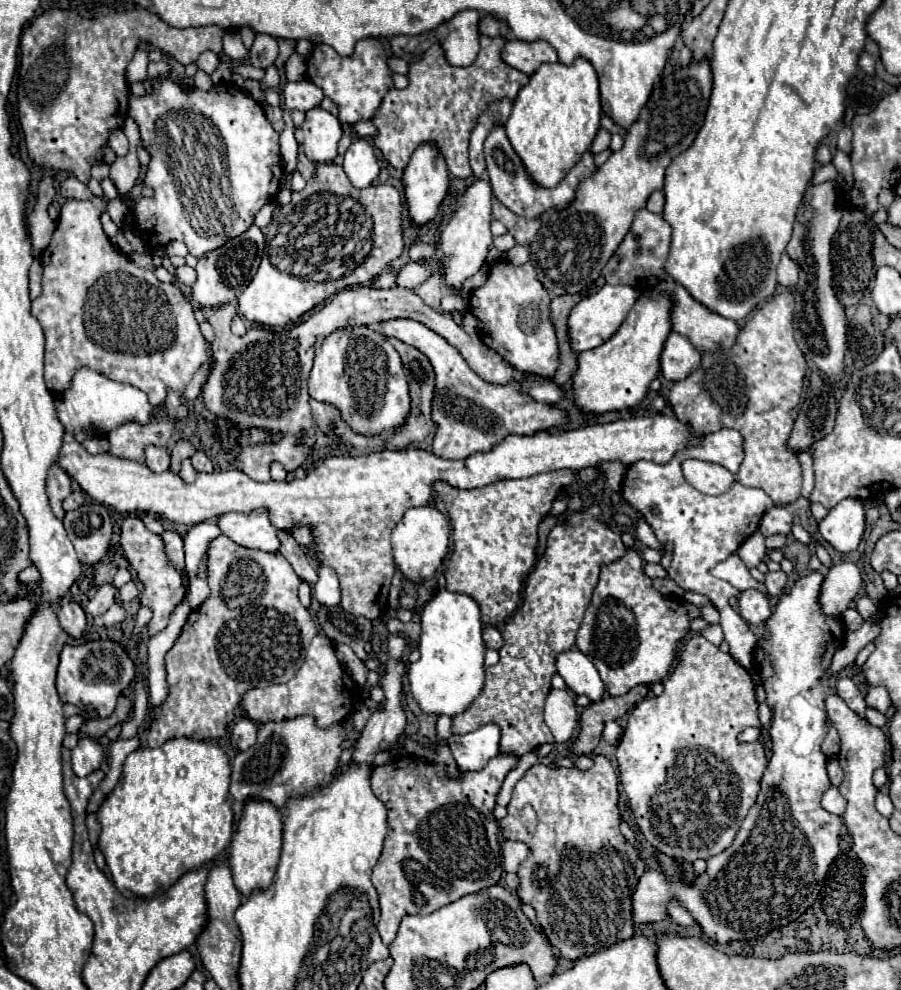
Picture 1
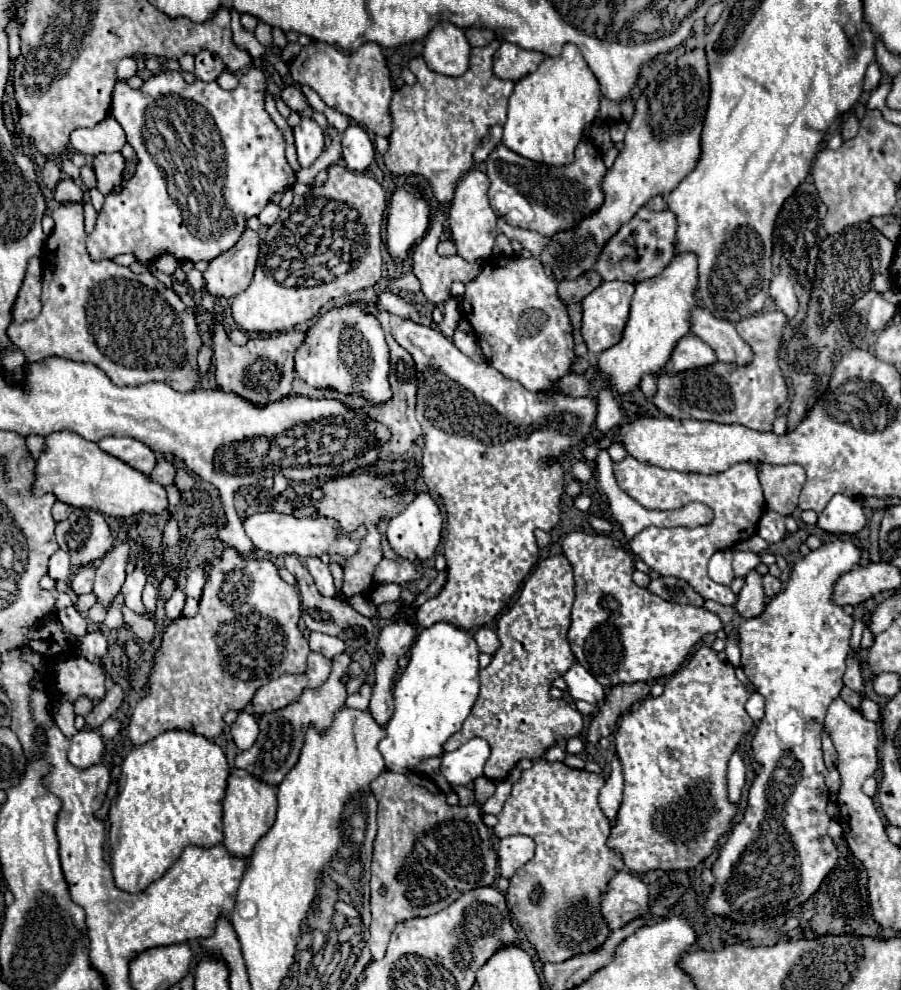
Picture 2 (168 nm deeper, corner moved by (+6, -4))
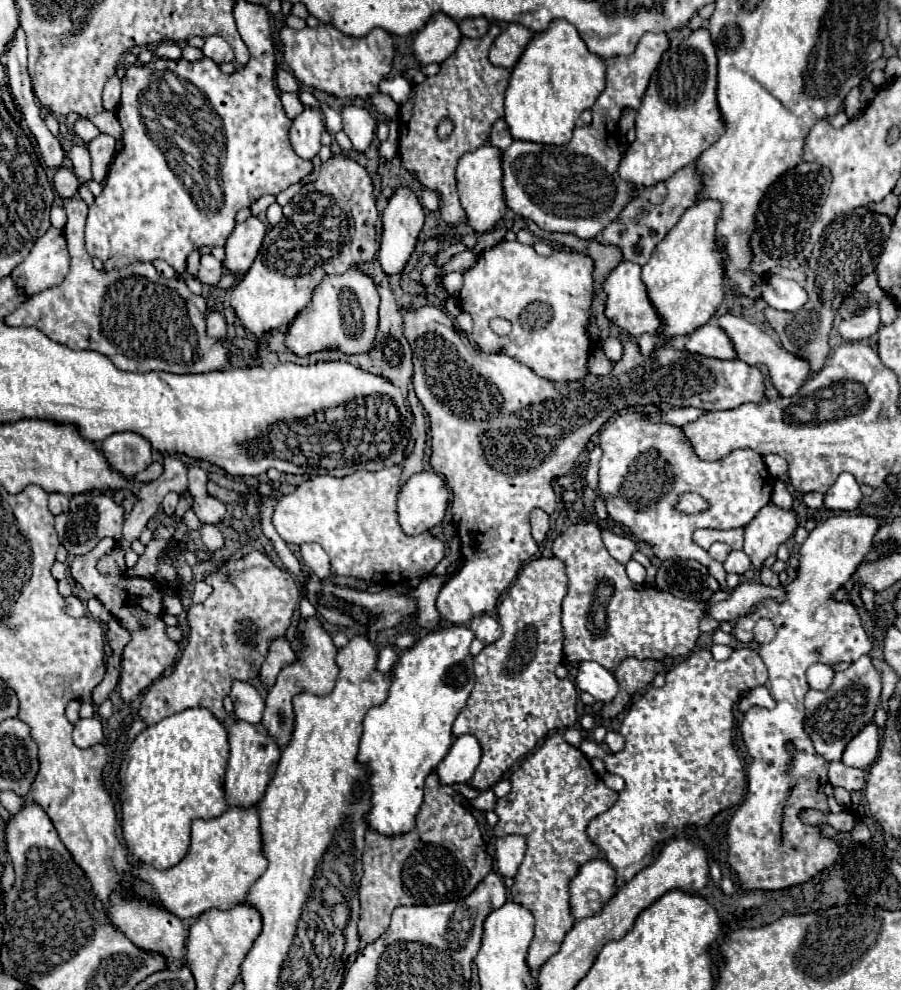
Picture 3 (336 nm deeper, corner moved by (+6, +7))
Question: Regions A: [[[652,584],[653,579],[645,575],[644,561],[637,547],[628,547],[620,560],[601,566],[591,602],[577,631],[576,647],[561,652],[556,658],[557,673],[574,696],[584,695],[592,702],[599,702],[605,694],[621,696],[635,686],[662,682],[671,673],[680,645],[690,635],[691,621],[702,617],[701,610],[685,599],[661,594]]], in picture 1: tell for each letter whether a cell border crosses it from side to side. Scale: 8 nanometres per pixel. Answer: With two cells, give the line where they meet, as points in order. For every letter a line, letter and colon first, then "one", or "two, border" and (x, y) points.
A: two, border (575, 647), (598, 667), (599, 677), (603, 682), (606, 693)

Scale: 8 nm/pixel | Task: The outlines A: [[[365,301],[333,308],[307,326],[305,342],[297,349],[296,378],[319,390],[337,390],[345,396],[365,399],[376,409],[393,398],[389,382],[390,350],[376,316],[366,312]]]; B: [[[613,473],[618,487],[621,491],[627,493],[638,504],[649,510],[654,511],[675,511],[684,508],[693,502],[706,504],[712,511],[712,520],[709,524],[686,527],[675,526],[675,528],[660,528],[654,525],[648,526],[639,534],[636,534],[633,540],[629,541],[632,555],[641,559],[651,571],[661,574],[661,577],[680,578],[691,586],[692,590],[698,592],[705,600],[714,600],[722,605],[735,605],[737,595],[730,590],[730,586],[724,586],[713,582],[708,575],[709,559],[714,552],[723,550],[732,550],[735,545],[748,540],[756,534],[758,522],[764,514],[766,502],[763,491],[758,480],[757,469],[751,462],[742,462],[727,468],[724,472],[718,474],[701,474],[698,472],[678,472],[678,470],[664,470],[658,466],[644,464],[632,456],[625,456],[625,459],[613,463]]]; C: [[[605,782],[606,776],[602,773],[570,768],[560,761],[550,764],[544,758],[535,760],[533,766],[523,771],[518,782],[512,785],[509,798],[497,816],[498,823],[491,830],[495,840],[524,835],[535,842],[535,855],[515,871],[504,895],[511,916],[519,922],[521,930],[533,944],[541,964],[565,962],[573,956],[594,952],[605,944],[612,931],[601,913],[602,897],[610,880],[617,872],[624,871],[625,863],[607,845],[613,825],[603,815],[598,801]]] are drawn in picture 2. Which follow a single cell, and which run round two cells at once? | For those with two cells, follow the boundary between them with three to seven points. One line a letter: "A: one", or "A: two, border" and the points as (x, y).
A: one
B: one
C: one

